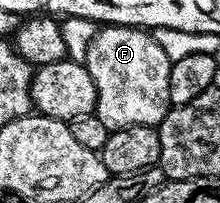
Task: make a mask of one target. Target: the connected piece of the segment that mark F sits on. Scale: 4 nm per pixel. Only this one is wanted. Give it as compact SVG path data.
M104 24L88 42L82 61L85 68L94 76L94 88L98 92L96 115L102 124L106 124L109 132L130 128L134 124L159 127L160 122L167 116L172 101L170 100L170 68L172 61L162 52L158 40L147 29L138 26L114 26Z

